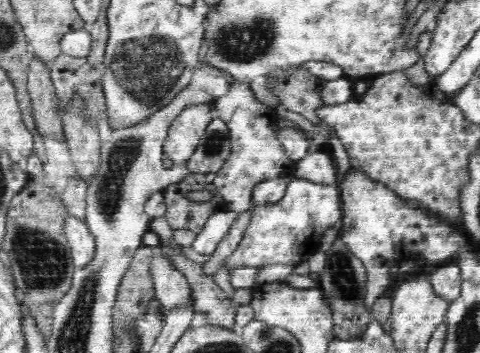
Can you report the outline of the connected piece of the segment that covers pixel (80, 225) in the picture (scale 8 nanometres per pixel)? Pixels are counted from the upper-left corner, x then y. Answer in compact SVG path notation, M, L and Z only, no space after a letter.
M68 215L64 233L76 268L86 267L96 256L95 237L89 227L77 216Z

